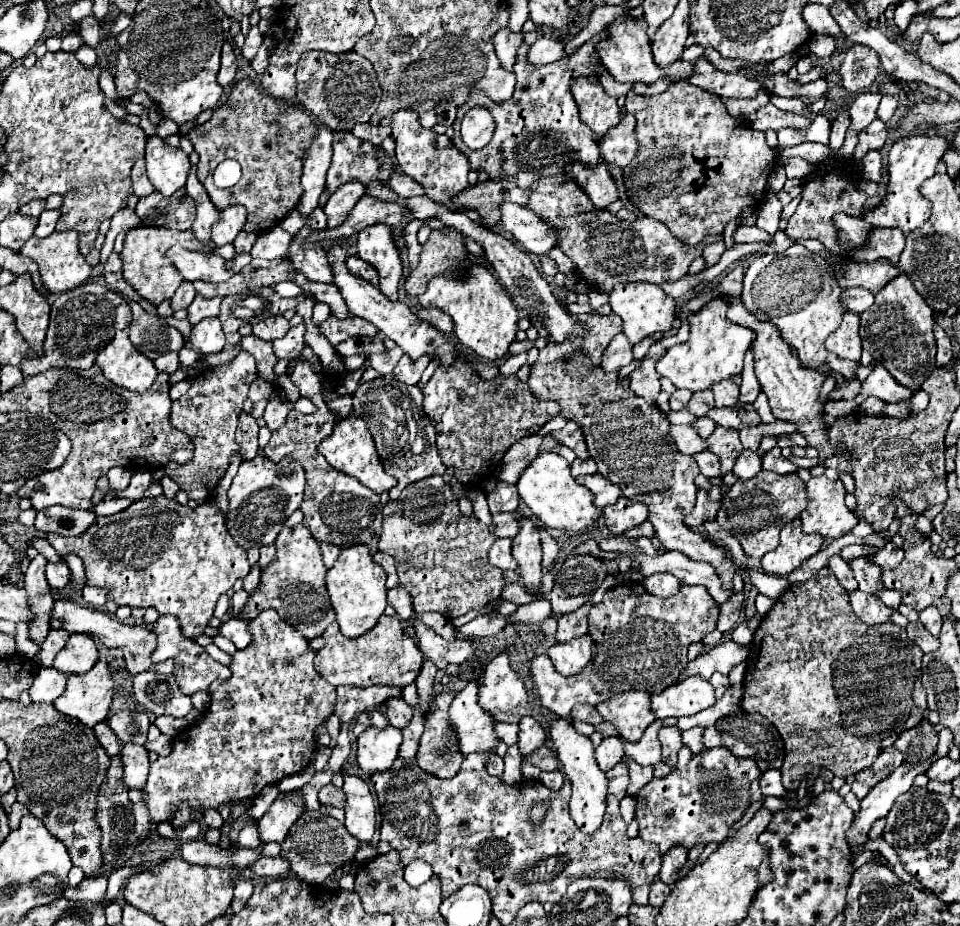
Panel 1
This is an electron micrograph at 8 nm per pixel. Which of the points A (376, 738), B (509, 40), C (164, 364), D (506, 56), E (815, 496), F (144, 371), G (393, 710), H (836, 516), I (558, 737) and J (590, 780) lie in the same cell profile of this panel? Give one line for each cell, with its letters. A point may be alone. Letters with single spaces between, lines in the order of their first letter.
A
B D
C
E H
F
G
I J

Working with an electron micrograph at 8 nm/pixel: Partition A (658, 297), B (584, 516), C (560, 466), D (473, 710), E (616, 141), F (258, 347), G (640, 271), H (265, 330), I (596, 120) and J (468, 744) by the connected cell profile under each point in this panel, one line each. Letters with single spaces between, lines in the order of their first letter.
A
B C
D J
E
F
G
H
I

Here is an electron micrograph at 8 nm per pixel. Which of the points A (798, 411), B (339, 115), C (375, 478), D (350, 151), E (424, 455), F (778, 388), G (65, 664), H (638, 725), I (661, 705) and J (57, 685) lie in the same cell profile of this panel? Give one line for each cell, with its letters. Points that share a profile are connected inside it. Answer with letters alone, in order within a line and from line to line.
A F
B
C
D
E
G
H
I
J

